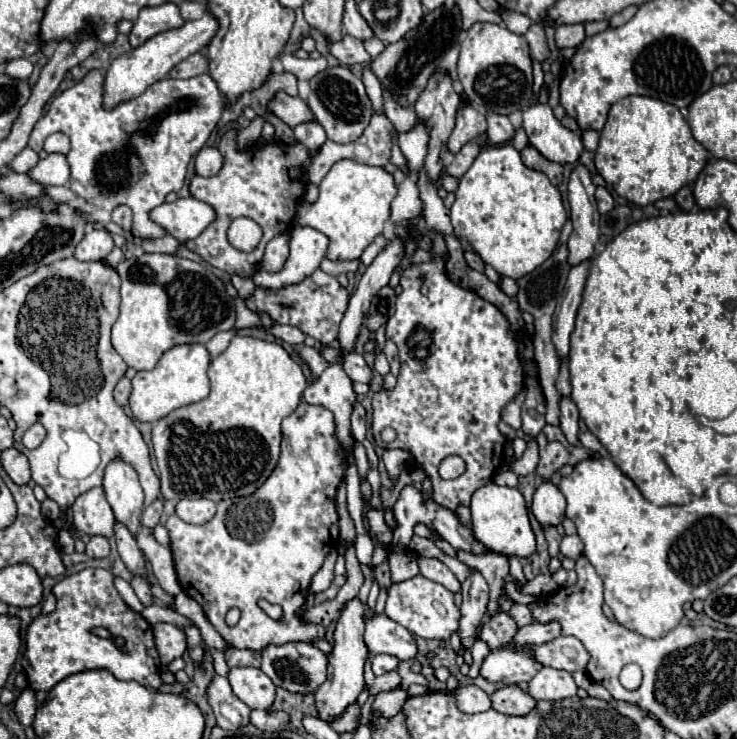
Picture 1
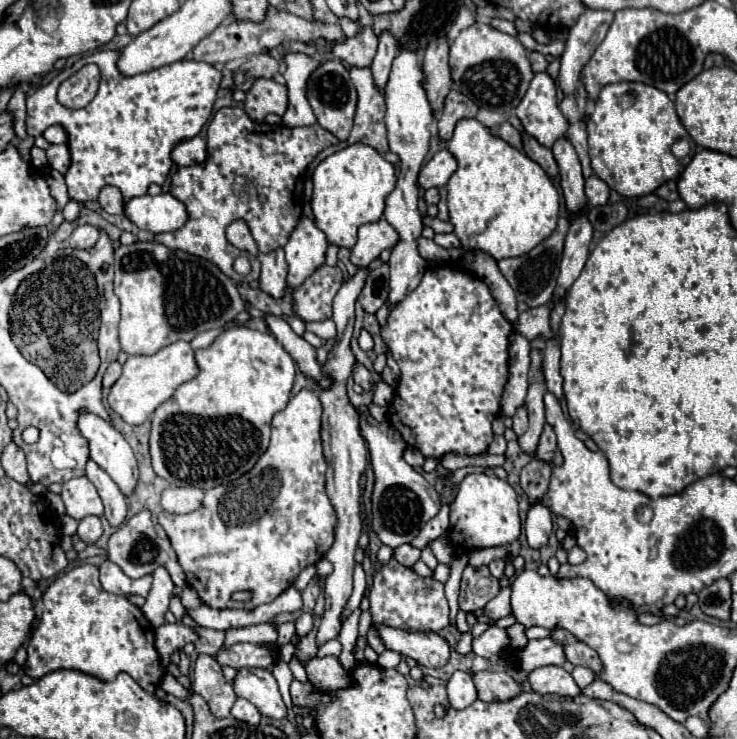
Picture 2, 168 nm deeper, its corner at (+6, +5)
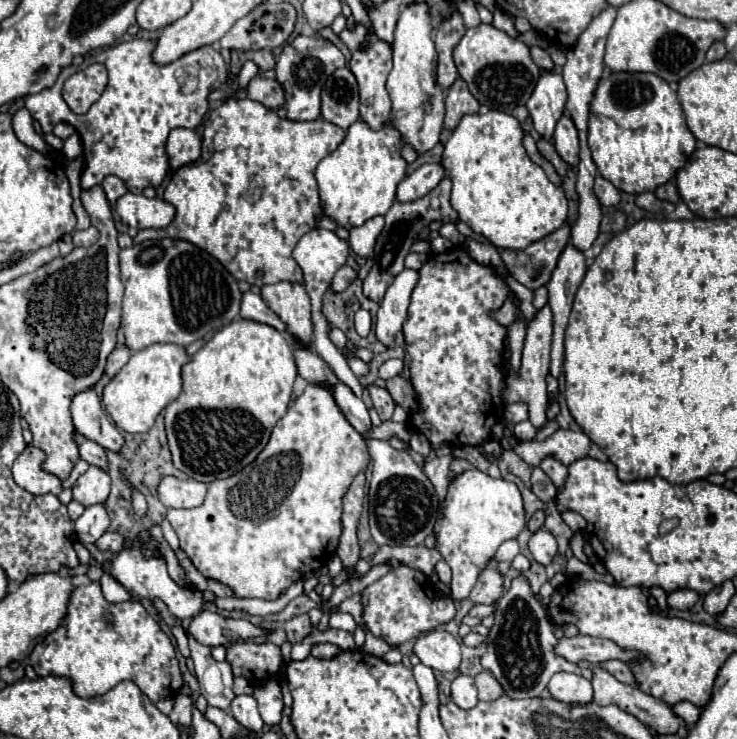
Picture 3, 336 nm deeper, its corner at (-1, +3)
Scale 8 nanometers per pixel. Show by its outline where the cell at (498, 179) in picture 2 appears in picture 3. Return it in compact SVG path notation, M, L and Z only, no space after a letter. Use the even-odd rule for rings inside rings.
M488 111L486 115L464 115L444 145L442 163L452 179L452 207L474 233L486 237L498 249L524 249L556 231L568 215L568 201L562 187L554 185L546 173L530 161L522 147L522 135L524 131L518 119L502 111Z

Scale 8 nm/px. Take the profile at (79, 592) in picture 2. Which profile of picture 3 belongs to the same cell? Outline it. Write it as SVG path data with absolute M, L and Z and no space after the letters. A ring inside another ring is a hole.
M98 581L72 591L68 613L64 615L60 627L30 653L30 665L40 677L68 677L80 697L104 695L120 681L130 679L154 703L162 697L176 697L180 693L182 673L174 661L176 655L170 637L160 629L156 619L142 607L142 603L108 603Z

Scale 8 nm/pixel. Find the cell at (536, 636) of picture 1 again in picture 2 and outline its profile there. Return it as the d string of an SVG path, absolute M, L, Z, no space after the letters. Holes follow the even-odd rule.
M489 627L485 633L481 633L479 637L473 637L473 653L485 657L485 659L495 659L509 643L509 637L505 633L505 629L499 627Z

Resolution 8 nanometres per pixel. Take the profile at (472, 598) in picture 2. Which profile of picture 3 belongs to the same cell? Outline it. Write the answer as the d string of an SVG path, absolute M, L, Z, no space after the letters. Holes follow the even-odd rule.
M490 561L482 569L482 573L480 573L480 577L478 577L476 585L474 585L474 589L470 591L470 599L476 605L478 603L494 603L494 601L500 599L502 593L504 593L504 577L498 571L496 561Z

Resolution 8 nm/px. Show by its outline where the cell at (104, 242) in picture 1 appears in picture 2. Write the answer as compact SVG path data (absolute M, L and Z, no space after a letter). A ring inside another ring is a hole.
M77 225L69 237L69 245L75 249L91 249L99 239L99 231L93 225Z

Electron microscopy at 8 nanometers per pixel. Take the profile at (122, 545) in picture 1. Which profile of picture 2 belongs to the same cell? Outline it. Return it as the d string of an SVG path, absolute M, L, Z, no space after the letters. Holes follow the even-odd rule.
M91 459L85 465L85 475L97 487L97 491L99 491L99 495L103 499L107 521L113 527L119 527L125 521L125 515L127 515L127 505L125 505L123 493L117 489L115 481L95 461L91 461Z

